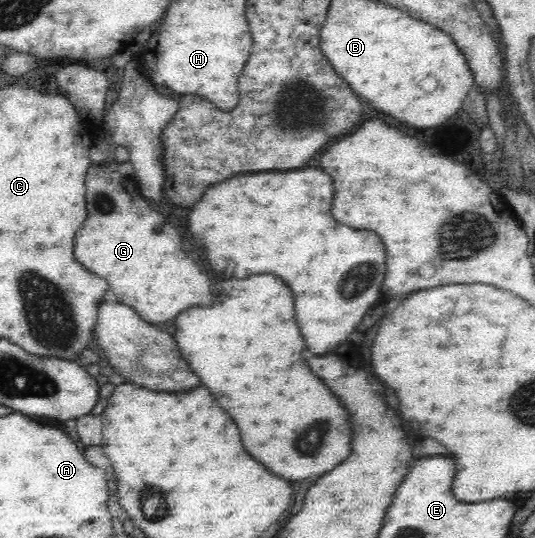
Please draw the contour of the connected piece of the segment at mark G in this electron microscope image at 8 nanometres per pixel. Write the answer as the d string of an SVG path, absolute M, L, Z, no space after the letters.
M102 163L93 164L89 168L86 180L85 200L89 214L87 214L85 224L77 234L75 256L79 256L81 264L87 268L87 271L91 270L97 276L105 278L111 284L111 288L117 288L111 292L123 304L129 304L131 308L135 308L139 312L139 316L152 325L175 318L185 308L213 304L209 276L205 272L201 272L201 268L185 254L181 236L175 232L175 228L169 226L163 220L163 216L153 210L149 201L139 196L140 193L137 191L133 178L126 178L119 171L111 171Z

